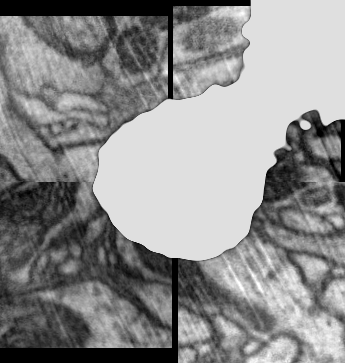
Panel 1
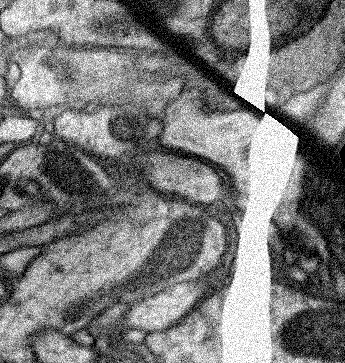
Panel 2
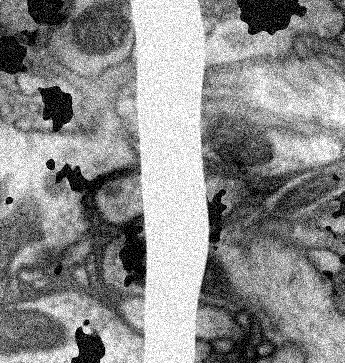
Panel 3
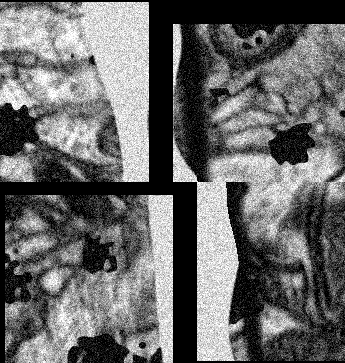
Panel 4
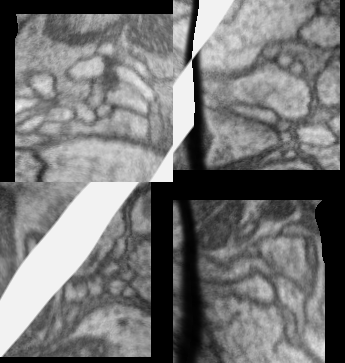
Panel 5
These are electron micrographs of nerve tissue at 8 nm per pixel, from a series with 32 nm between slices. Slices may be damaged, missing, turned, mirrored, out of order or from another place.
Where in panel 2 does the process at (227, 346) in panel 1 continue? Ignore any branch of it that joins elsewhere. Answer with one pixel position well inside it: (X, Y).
(106, 320)

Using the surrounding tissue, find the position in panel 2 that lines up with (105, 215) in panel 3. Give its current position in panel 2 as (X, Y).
(214, 193)

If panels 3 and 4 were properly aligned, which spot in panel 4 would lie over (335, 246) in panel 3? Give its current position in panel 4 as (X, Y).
(43, 265)

